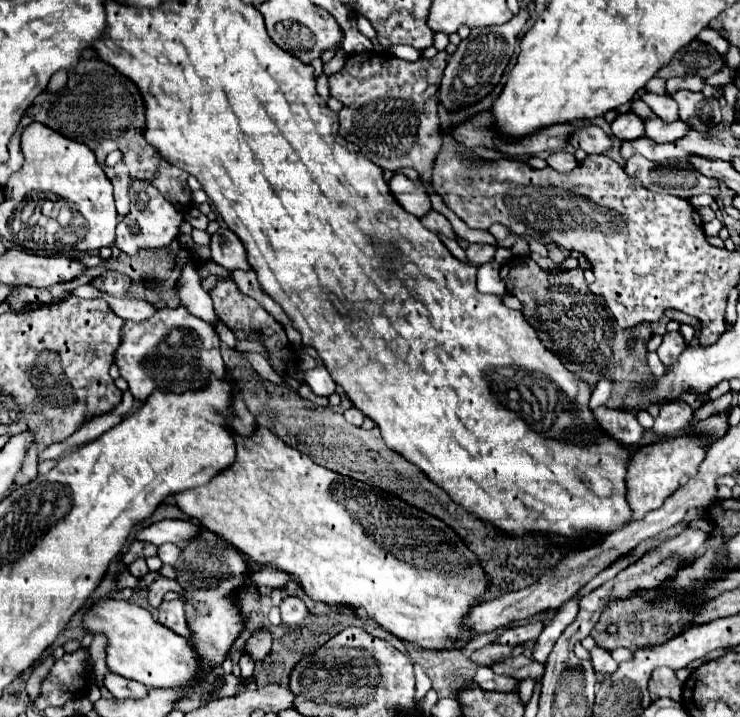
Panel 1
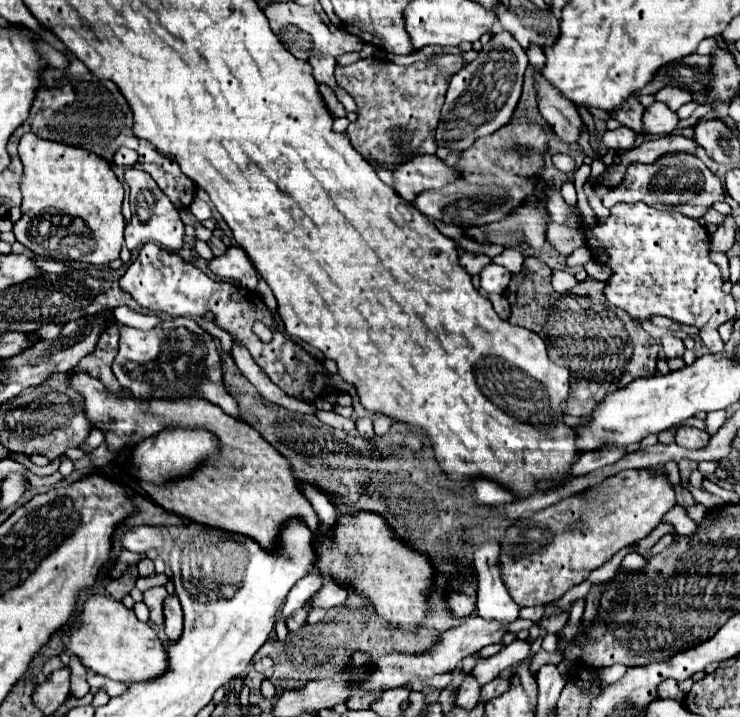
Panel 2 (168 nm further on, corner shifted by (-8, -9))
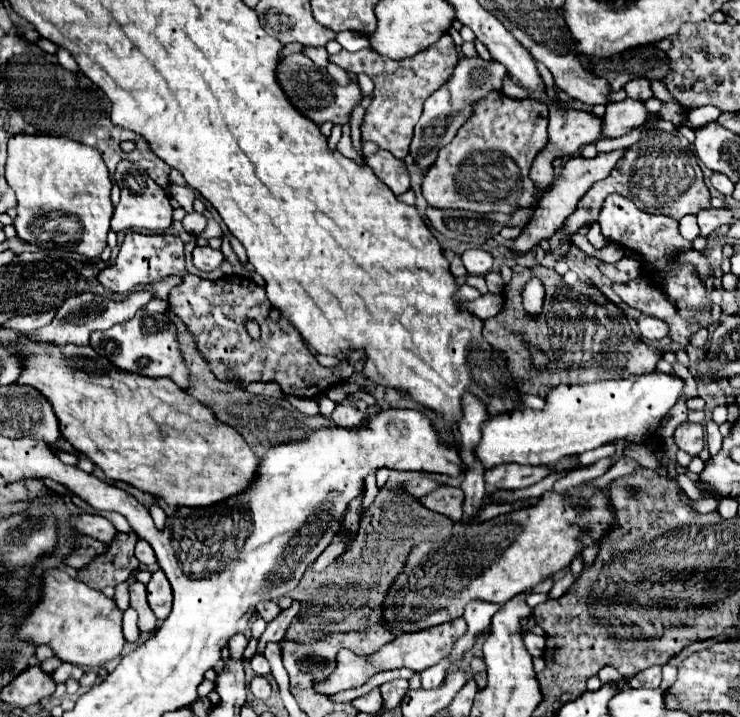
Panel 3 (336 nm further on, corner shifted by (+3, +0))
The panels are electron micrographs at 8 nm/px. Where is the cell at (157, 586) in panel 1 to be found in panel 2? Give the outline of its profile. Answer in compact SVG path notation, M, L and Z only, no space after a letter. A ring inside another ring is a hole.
M153 587L153 589L149 589L149 591L145 591L143 593L143 601L145 601L145 605L149 607L149 611L151 611L151 621L155 623L155 625L161 625L163 623L163 601L167 599L167 589L165 587Z

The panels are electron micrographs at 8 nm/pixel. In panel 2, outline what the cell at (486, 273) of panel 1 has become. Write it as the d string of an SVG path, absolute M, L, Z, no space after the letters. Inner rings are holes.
M487 265L487 269L481 271L481 289L487 293L487 295L493 295L493 293L505 293L507 285L511 281L511 273L501 267L501 265Z

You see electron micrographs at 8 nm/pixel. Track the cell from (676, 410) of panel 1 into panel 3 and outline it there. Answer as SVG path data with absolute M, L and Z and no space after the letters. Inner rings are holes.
M684 422L676 428L674 440L680 450L688 452L690 456L698 456L700 450L704 448L704 428L700 424Z

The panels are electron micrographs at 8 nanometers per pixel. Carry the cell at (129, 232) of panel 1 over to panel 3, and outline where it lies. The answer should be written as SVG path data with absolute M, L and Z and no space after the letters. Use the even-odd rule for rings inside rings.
M120 160L114 172L114 180L120 186L122 198L118 206L114 208L112 216L112 230L122 232L122 230L136 230L136 228L146 228L150 232L164 232L172 224L172 206L168 202L168 194L164 188L154 184L154 180L148 176L144 168L140 168L134 162Z

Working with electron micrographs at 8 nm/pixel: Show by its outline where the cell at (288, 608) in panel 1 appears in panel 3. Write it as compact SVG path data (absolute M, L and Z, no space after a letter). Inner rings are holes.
M264 602L264 604L258 604L256 606L256 614L260 616L260 618L264 618L266 622L272 622L278 614L280 614L280 608L278 608L278 604L276 602Z

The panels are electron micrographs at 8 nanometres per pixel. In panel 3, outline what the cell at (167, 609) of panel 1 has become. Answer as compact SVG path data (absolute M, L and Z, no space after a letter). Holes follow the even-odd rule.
M162 570L152 572L152 578L146 588L148 588L148 604L150 604L152 612L160 620L166 620L170 614L170 608L172 608L172 588L170 588L164 572Z

